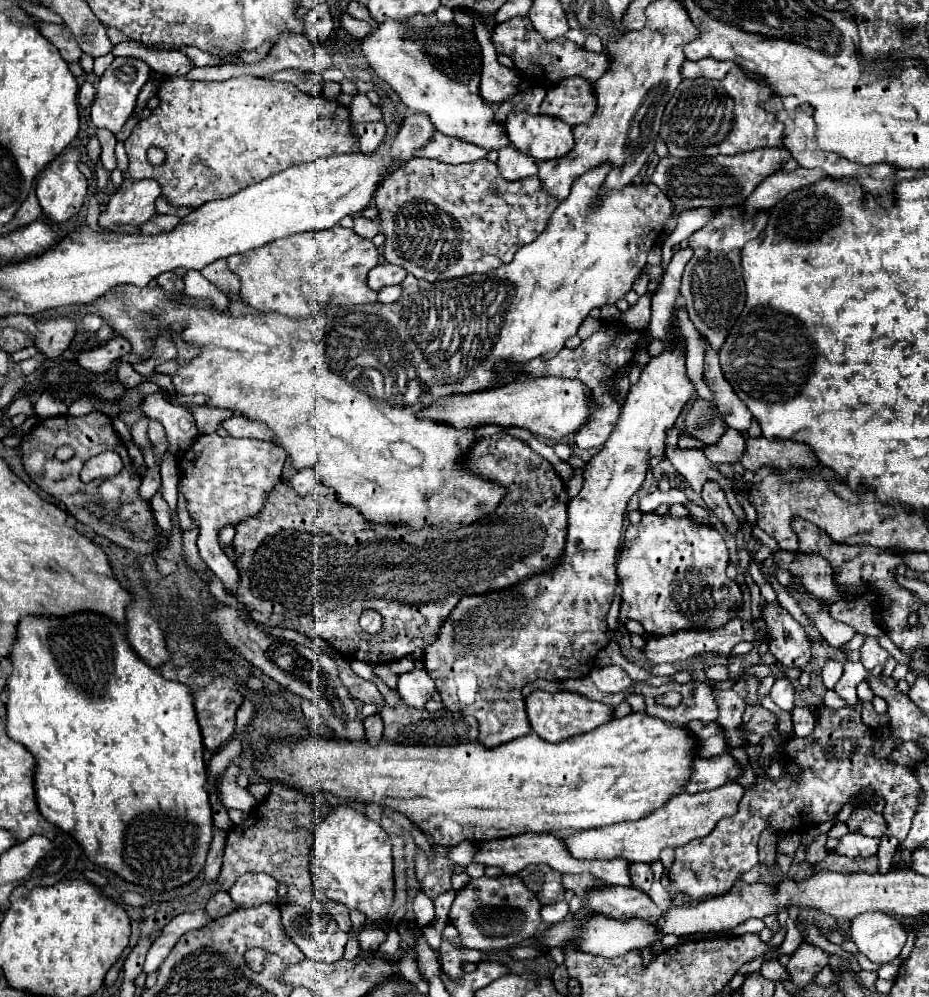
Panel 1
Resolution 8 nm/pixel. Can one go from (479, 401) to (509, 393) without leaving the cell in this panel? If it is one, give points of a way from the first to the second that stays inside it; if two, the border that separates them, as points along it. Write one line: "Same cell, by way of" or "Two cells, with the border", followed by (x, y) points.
Same cell, by way of (495, 394)

